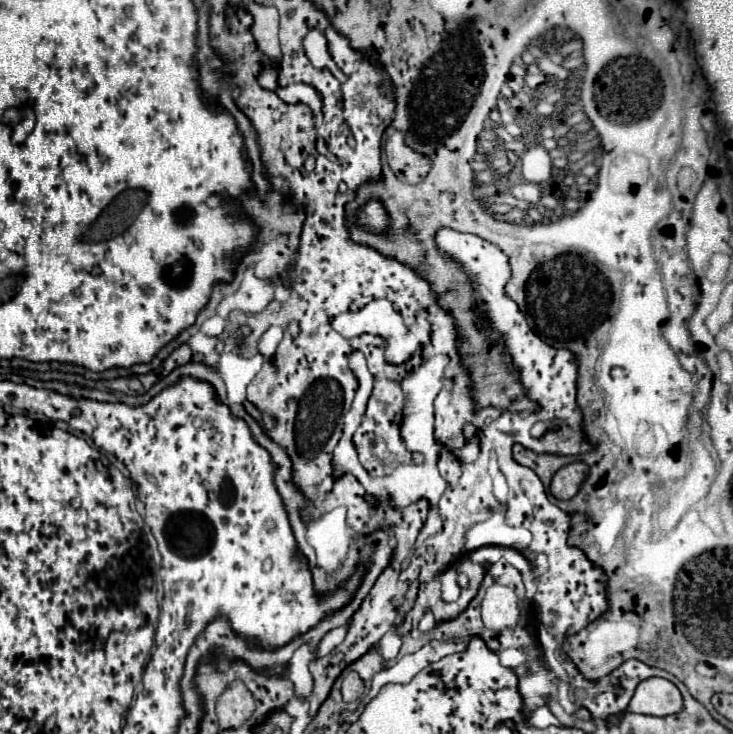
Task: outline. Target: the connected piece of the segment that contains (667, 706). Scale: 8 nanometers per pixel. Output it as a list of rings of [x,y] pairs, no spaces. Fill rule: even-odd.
[[[659,677],[645,679],[635,689],[635,699],[631,699],[627,711],[629,713],[645,713],[645,715],[675,715],[683,709],[683,699],[679,689]]]

